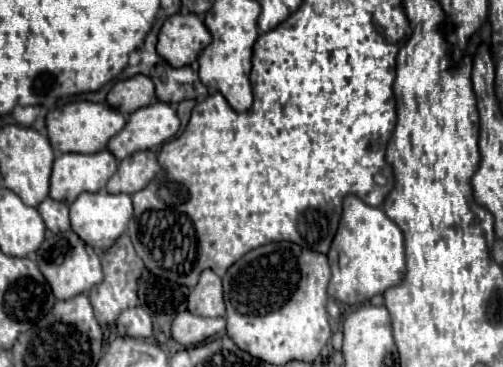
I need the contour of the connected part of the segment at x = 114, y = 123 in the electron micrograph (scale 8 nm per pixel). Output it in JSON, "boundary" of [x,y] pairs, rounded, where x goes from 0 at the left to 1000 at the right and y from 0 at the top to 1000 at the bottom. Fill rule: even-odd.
{"boundary":[[[157,272],[157,278],[137,278],[125,294],[101,300],[89,332],[93,332],[97,387],[109,420],[117,414],[201,414],[213,403],[213,381],[249,343],[249,316],[241,305],[229,305],[229,294],[213,283]]]}

